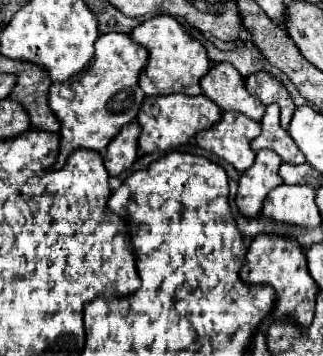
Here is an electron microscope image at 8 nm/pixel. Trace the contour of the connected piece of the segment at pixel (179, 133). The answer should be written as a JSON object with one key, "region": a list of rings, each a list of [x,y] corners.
{"region":[[[159,95],[159,97],[145,97],[137,123],[141,125],[139,135],[139,151],[141,153],[161,153],[167,149],[175,149],[185,145],[197,131],[209,129],[209,125],[217,123],[221,117],[219,107],[207,99],[205,95],[189,97],[189,95]]]}

